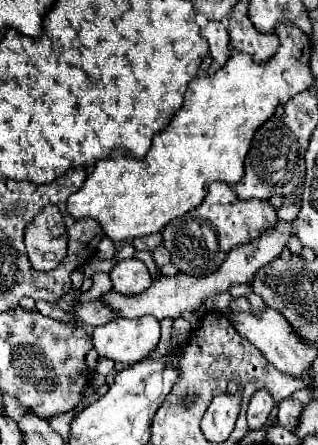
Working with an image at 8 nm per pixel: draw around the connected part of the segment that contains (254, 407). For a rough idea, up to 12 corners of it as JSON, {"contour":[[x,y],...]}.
{"contour":[[256,391],[248,405],[250,429],[262,429],[276,401]]}

